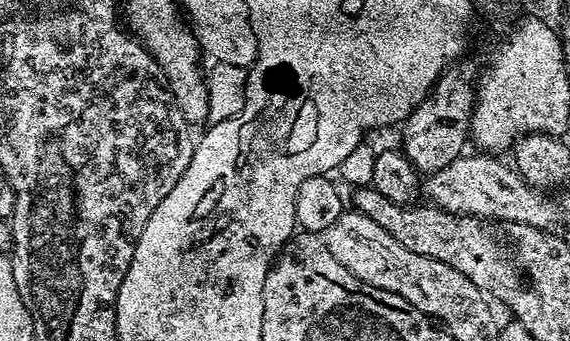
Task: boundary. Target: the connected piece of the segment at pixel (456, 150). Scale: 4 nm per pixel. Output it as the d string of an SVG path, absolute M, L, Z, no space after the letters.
M447 70L439 76L430 93L412 109L401 125L401 151L406 153L408 162L419 174L429 174L436 170L444 170L448 162L463 155L462 148L468 144L470 114L474 111L475 85L462 72Z

